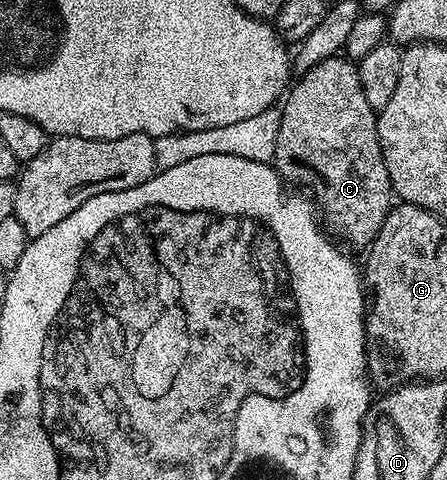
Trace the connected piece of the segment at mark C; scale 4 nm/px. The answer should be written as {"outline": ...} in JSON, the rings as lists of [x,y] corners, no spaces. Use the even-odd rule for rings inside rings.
{"outline":[[[344,55],[323,59],[292,82],[291,88],[284,94],[280,110],[279,139],[273,161],[282,182],[310,189],[305,191],[315,198],[324,228],[334,238],[342,237],[346,246],[372,245],[383,227],[383,219],[387,219],[394,204],[395,194],[387,175],[387,163],[383,163],[379,147],[377,113],[363,95],[363,83],[359,79],[357,65]]]}

